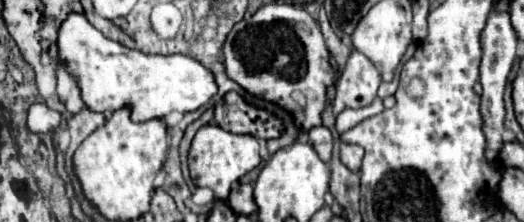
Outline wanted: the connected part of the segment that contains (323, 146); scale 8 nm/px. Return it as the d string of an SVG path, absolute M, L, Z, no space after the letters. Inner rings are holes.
M316 126L308 132L308 142L316 148L318 156L328 162L330 156L332 156L332 146L334 146L334 138L332 138L332 132L326 128L326 126Z

